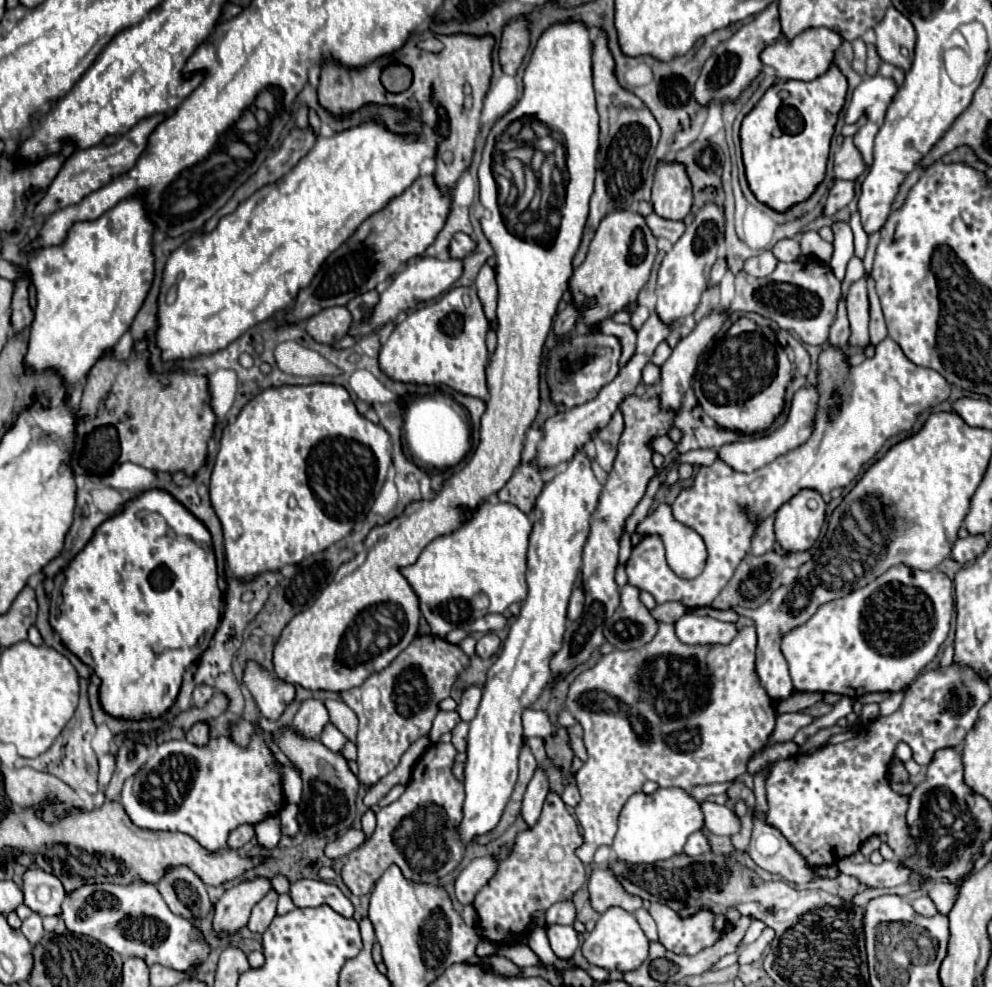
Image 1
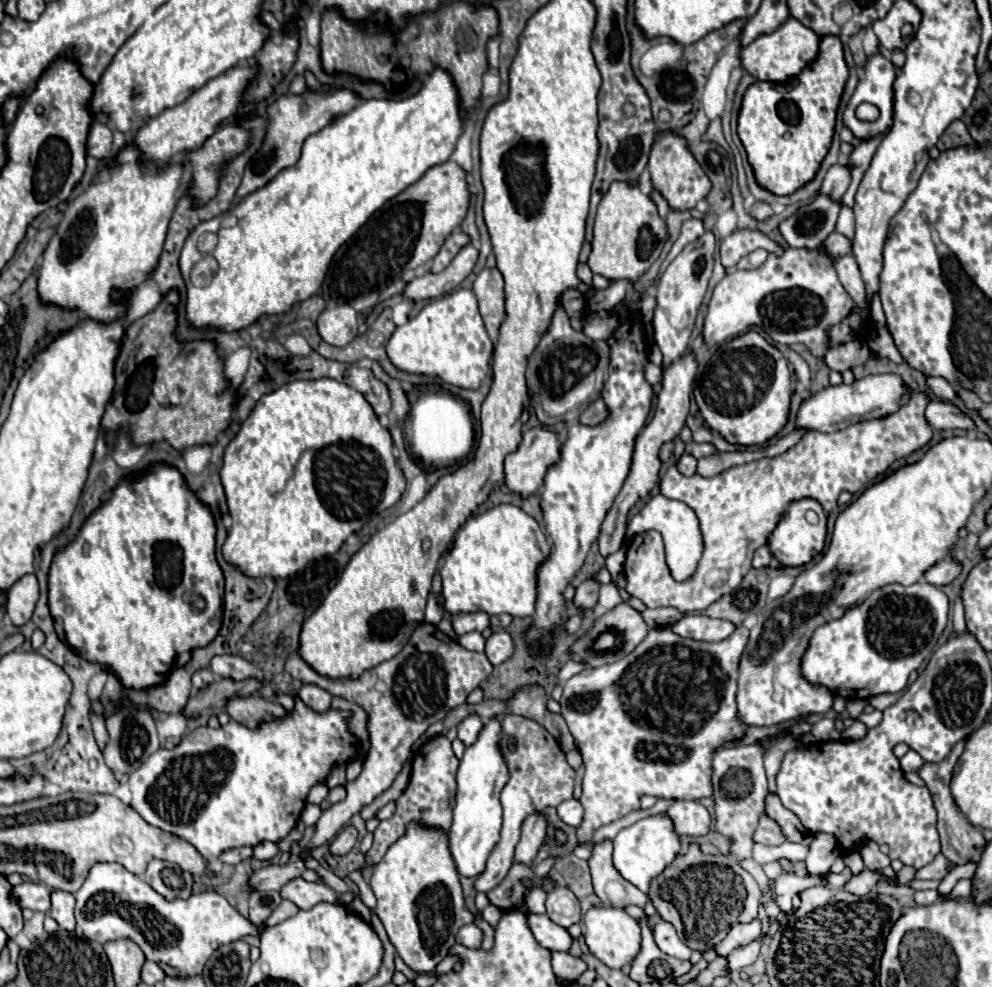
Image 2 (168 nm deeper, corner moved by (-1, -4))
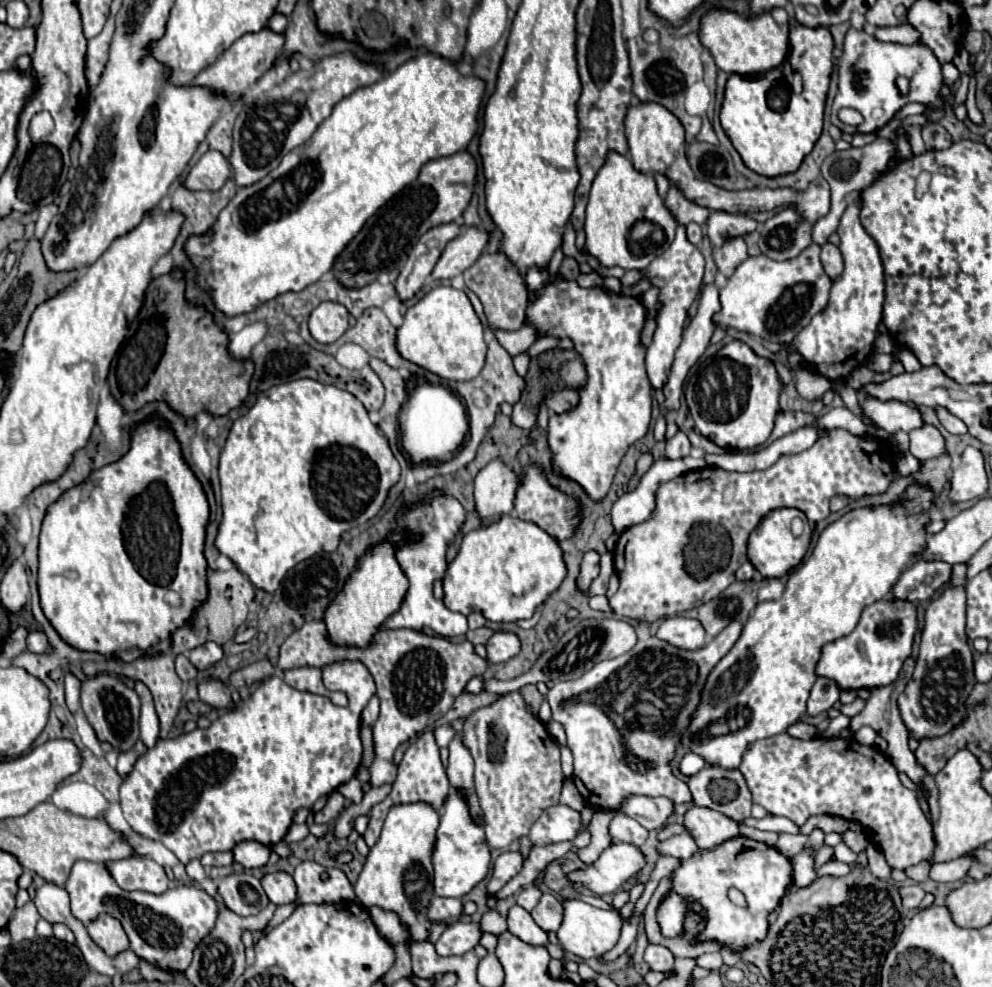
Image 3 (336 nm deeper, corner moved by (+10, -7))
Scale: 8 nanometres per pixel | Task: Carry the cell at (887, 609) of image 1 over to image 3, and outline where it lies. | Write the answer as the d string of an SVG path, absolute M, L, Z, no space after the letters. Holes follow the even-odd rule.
M883 599L865 607L859 625L853 633L821 647L821 657L815 667L819 677L833 679L839 689L875 689L887 687L897 677L907 657L913 651L913 637L917 633L917 605L911 601Z

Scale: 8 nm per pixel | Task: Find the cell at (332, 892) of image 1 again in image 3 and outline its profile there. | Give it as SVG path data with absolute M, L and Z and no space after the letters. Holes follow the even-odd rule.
M271 873L261 879L263 889L271 903L285 905L295 903L297 899L297 885L293 885L293 877L289 873Z

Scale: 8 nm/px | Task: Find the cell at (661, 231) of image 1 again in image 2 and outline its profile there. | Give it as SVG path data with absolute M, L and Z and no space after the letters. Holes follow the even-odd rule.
M696 218L686 220L686 222L682 224L682 234L680 234L680 238L674 242L674 246L672 246L672 250L668 252L668 256L666 256L664 262L670 264L688 242L694 242L694 240L700 238L704 232L706 232L706 228L704 228L704 222L702 222L702 220L696 220Z

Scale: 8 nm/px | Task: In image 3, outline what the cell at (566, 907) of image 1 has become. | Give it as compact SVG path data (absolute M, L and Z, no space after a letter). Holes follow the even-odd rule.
M543 893L531 911L531 917L543 931L557 931L563 923L563 901L553 893Z

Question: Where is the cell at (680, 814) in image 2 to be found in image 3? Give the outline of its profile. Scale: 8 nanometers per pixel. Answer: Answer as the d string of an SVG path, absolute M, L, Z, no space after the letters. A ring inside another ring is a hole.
M629 797L619 811L633 817L647 831L659 831L675 813L675 805L665 797Z

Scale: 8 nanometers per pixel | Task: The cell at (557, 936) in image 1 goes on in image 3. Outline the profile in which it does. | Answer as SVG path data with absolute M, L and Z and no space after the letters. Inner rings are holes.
M513 905L509 909L509 915L507 915L507 921L509 921L509 931L519 937L521 941L529 943L529 945L547 945L549 939L547 939L547 933L533 921L531 913L525 911L523 907L519 905Z

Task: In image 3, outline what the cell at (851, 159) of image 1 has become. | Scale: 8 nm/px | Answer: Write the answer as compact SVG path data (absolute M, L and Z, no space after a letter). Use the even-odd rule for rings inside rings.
M817 177L815 181L809 183L809 187L801 193L799 203L797 203L799 213L815 223L829 211L829 183L823 177Z

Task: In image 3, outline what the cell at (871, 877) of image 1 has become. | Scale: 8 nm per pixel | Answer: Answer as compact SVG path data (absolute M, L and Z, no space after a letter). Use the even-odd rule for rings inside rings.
M965 857L947 861L947 863L935 863L929 869L929 879L933 879L933 881L959 881L965 877L969 865L971 865L971 859L965 859Z

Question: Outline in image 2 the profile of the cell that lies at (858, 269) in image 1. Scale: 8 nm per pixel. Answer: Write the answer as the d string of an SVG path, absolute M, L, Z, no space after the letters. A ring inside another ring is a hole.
M844 204L840 208L840 216L838 216L838 222L836 222L836 232L848 236L850 240L854 236L854 212L852 212L852 208L848 208Z

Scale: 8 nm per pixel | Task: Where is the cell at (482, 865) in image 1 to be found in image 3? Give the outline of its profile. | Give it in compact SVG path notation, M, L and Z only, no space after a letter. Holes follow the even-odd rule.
M507 693L489 707L477 709L465 719L463 741L475 759L475 791L485 817L485 833L491 849L509 847L515 839L529 833L537 817L551 805L559 803L563 787L563 771L559 765L559 745L553 741L545 725L525 709L523 697L519 693Z

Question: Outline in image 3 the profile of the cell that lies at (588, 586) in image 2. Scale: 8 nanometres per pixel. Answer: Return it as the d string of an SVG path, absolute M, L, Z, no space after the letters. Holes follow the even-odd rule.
M589 551L589 553L585 553L583 563L581 563L581 571L579 571L579 577L577 577L577 589L581 593L589 595L589 585L597 577L597 573L599 573L599 555Z

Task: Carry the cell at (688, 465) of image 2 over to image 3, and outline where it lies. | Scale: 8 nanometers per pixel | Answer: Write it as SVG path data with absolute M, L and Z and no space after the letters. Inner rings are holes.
M677 433L675 437L667 439L667 447L665 447L665 459L683 459L687 457L691 451L691 445L689 445L689 439L685 433Z

